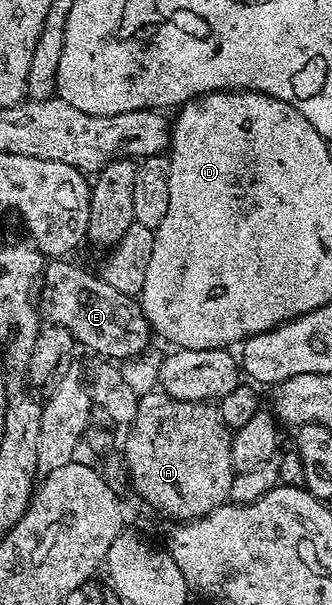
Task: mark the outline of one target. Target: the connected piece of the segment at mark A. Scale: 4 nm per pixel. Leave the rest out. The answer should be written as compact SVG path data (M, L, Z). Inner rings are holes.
M160 390L151 391L142 395L136 401L137 417L133 423L128 425L125 436L125 464L129 467L129 480L133 483L133 488L150 504L153 508L158 508L165 516L170 516L173 522L188 522L190 520L199 520L202 516L209 515L210 512L220 508L222 504L229 500L229 491L231 482L235 475L235 469L231 458L231 448L233 446L234 433L225 425L223 414L216 403L200 400L199 402L187 402L179 398L171 398L166 392Z

